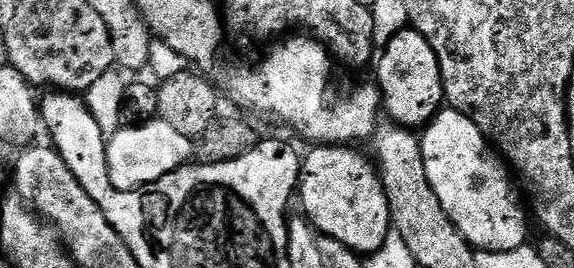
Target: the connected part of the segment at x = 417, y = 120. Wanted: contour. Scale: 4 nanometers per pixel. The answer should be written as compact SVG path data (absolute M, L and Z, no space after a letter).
M414 29L398 31L387 46L382 48L378 59L377 86L383 97L386 114L388 111L392 115L388 116L398 126L408 129L419 129L430 123L444 106L445 96L439 58L426 37Z

